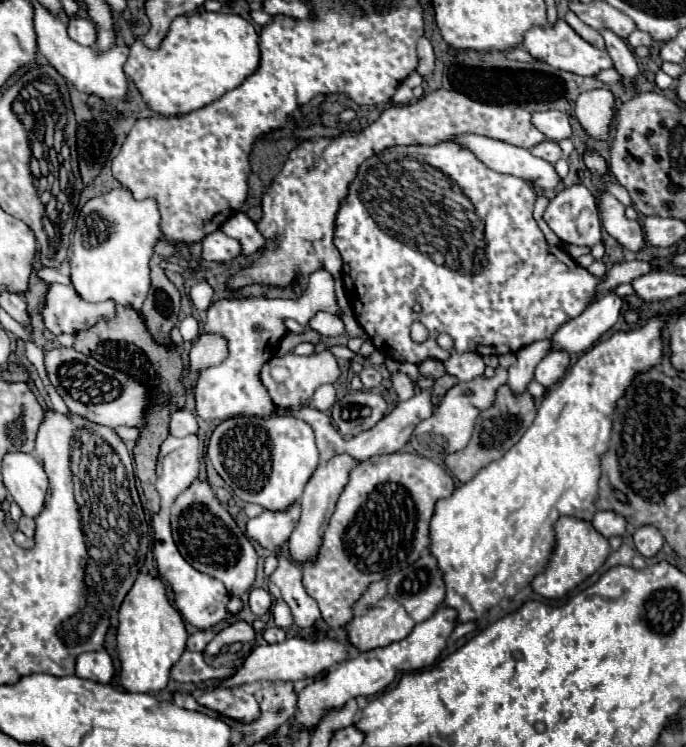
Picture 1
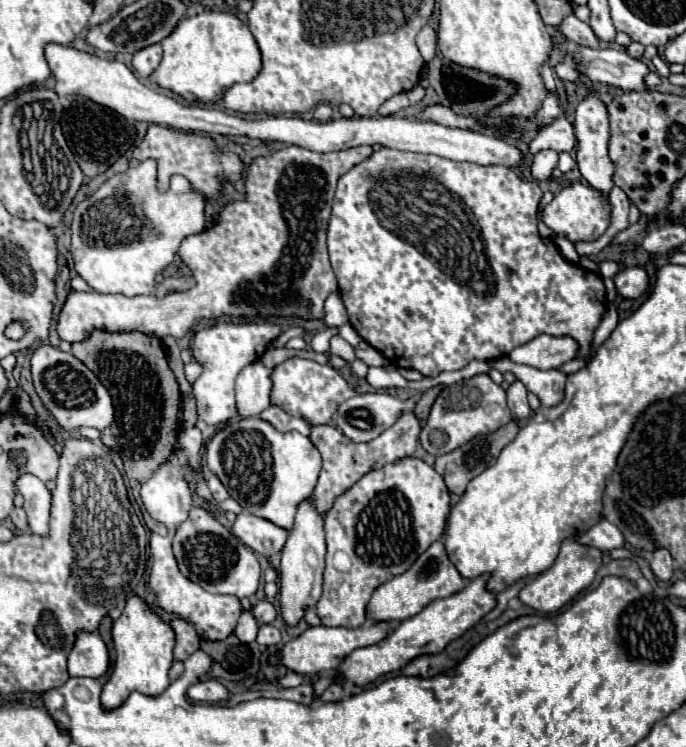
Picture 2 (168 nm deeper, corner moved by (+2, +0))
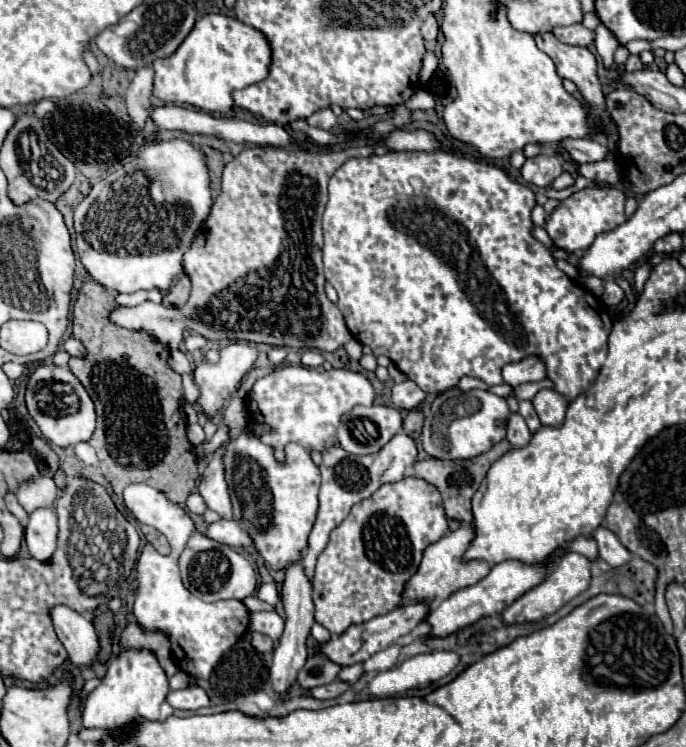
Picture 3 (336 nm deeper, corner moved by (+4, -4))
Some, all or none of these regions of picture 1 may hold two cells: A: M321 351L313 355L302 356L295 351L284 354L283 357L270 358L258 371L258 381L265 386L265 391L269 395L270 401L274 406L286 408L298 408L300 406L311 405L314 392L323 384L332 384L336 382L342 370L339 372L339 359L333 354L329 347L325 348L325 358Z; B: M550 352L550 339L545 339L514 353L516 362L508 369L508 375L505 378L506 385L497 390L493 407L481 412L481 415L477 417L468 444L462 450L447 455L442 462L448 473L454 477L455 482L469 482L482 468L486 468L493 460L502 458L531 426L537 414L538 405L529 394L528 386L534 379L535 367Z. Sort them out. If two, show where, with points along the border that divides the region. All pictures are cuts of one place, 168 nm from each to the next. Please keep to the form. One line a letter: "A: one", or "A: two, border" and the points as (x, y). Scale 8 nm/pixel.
A: one
B: two, border (507, 385), (508, 389), (515, 394), (527, 391)

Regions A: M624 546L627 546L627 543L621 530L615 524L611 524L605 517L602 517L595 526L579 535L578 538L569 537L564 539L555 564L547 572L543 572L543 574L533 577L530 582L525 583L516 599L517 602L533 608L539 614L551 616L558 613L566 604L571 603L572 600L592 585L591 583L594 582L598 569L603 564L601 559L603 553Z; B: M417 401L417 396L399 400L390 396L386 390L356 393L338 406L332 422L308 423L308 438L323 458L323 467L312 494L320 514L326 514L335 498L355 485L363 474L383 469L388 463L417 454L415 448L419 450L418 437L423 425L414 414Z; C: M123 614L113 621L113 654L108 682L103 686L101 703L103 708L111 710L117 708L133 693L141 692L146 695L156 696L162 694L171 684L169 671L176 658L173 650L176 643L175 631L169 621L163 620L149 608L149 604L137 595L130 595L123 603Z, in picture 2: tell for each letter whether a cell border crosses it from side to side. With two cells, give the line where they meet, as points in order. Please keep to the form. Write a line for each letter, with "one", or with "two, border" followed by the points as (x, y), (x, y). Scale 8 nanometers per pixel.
A: two, border (577, 538), (586, 545), (597, 547), (602, 553)
B: two, border (413, 411), (405, 410), (393, 423), (368, 441), (352, 440), (342, 433), (332, 421)
C: one

